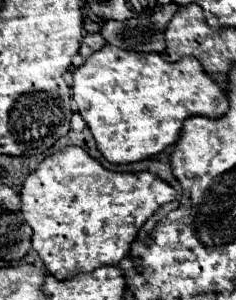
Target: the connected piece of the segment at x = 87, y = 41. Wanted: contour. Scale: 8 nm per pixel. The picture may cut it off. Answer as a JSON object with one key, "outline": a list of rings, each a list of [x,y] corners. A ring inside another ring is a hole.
{"outline":[[[86,33],[86,35],[82,37],[80,55],[82,55],[82,57],[90,57],[92,53],[100,51],[104,45],[106,45],[106,41],[104,41],[104,37],[102,37],[100,33],[96,33],[96,35],[92,35],[92,33]]]}

